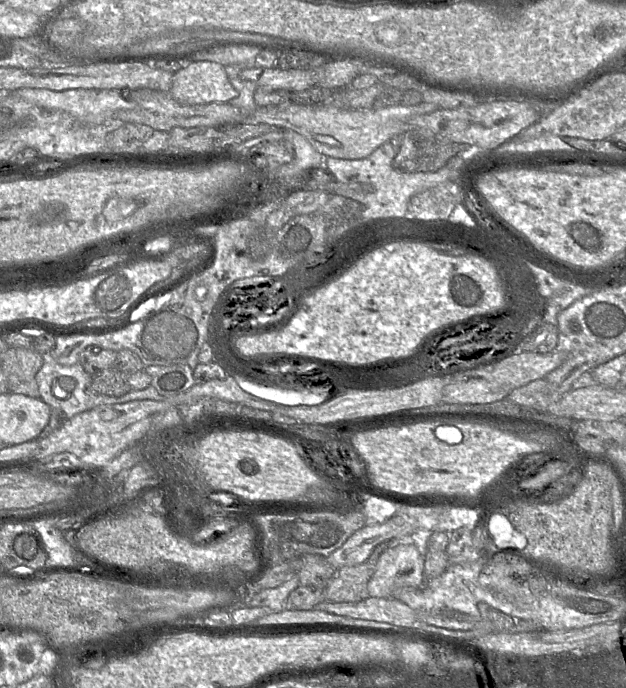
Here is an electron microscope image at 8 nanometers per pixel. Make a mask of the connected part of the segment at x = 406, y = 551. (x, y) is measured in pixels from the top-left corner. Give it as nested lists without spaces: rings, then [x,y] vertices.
[[[403,544],[389,548],[379,557],[368,582],[370,597],[387,598],[403,587],[419,587],[425,582],[422,545]]]

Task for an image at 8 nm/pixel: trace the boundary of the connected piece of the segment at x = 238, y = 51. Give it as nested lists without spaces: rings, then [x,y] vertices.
[[[244,45],[221,48],[216,51],[199,53],[193,62],[210,61],[224,66],[226,69],[254,68],[254,61],[260,51]]]

